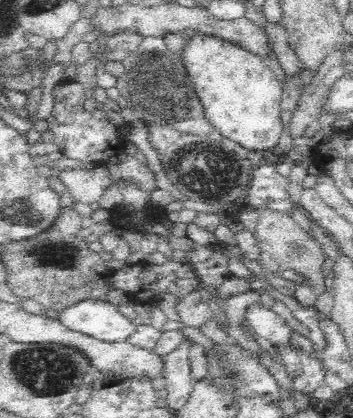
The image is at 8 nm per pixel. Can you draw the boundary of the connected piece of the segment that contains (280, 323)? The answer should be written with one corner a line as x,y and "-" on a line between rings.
259,304
248,308
245,318
251,329
258,333
258,337
268,339
272,346
280,348
285,348
286,346
293,348
296,346
292,343
292,338
290,338
292,328
270,307
265,308

